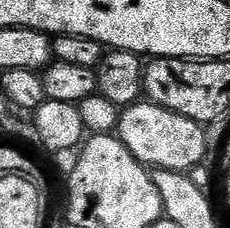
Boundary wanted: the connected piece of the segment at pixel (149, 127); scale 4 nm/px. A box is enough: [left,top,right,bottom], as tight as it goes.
[116,101,206,173]

